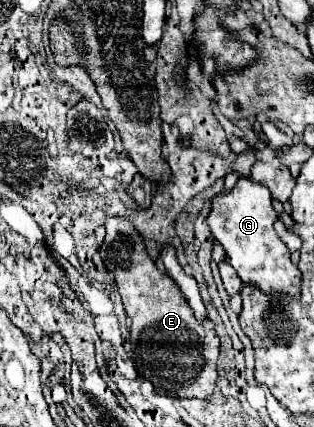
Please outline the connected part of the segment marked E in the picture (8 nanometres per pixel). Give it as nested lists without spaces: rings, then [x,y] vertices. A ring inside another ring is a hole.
[[[110,217],[106,221],[106,239],[100,247],[100,257],[104,259],[106,269],[110,269],[114,273],[126,315],[132,319],[130,359],[134,361],[134,367],[140,373],[140,377],[150,381],[158,391],[166,391],[178,399],[194,399],[194,397],[206,399],[206,397],[210,397],[216,387],[216,377],[218,377],[216,361],[218,361],[218,347],[220,347],[220,341],[214,333],[212,321],[206,319],[206,325],[198,325],[192,309],[188,307],[186,299],[182,297],[182,291],[178,289],[178,285],[166,273],[162,273],[156,267],[156,263],[148,257],[148,253],[142,245],[142,237],[126,219]]]

